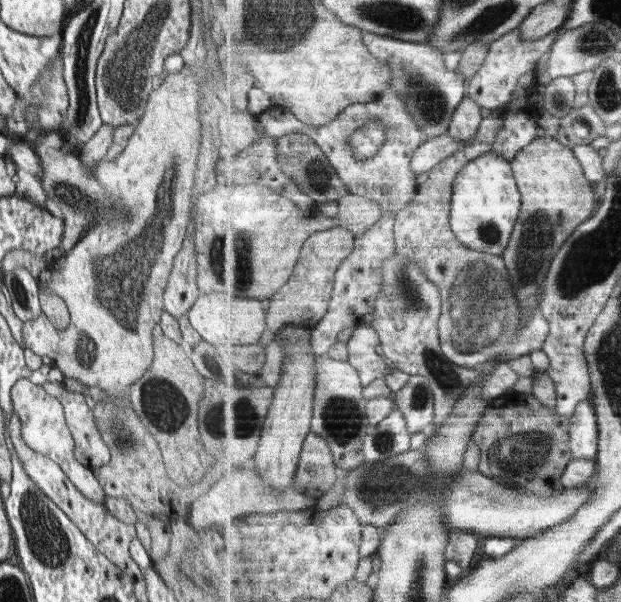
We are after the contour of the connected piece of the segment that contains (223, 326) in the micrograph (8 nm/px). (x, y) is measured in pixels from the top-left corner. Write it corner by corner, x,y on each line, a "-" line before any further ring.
200,296
196,304
192,306
188,318
194,330
202,338
212,338
220,340
222,344
258,344
262,336
266,334
268,326
268,308
260,300
254,298
240,298
240,296
222,296
222,298
212,298
212,296

